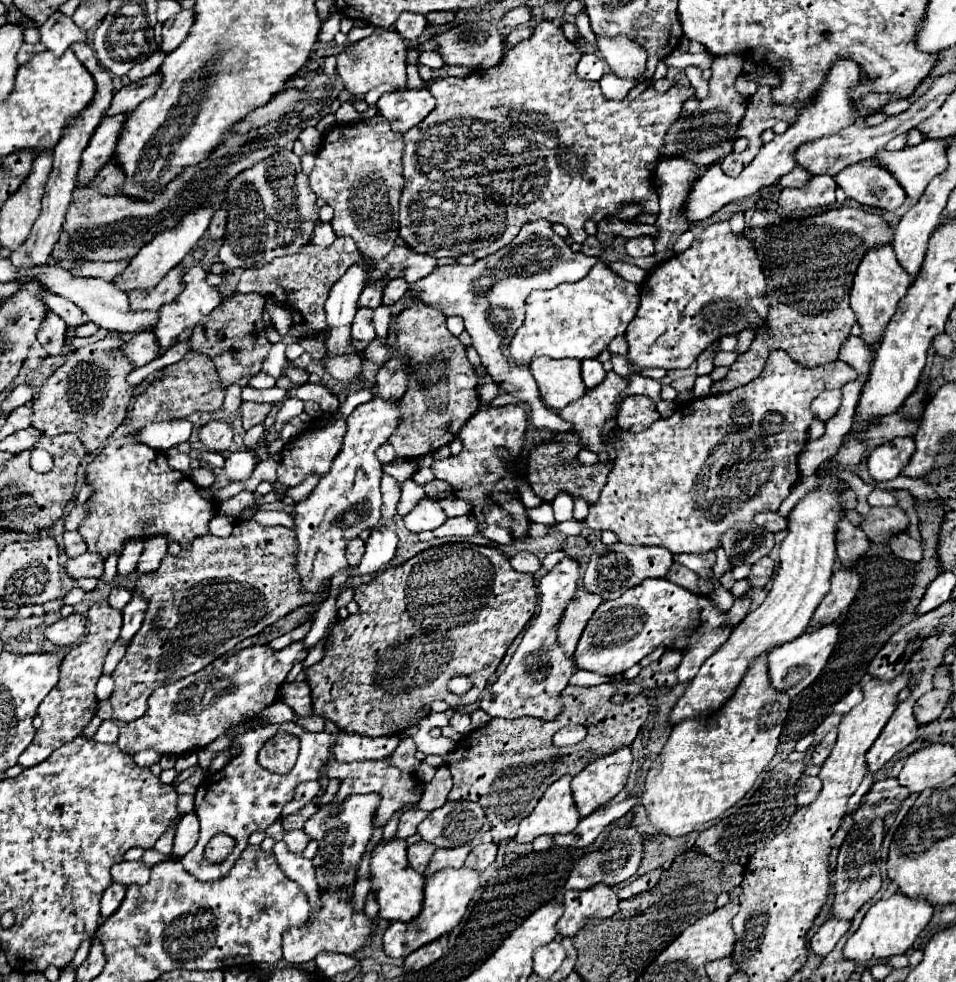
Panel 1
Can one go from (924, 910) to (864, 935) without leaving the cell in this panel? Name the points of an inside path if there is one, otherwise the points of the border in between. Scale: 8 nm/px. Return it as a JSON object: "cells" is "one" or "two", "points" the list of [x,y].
{"cells":"one","points":[[882,924]]}

